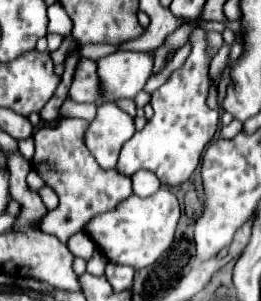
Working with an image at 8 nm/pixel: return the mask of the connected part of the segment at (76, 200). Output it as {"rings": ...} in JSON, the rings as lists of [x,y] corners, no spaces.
{"rings":[[[67,118],[55,124],[43,124],[35,134],[35,156],[33,166],[37,174],[43,178],[47,186],[51,186],[59,196],[59,206],[47,212],[41,230],[57,236],[63,244],[67,244],[73,232],[85,228],[85,224],[101,212],[113,210],[121,200],[133,194],[131,178],[121,176],[117,170],[103,170],[95,160],[89,148],[85,148],[85,128],[87,120]]]}

